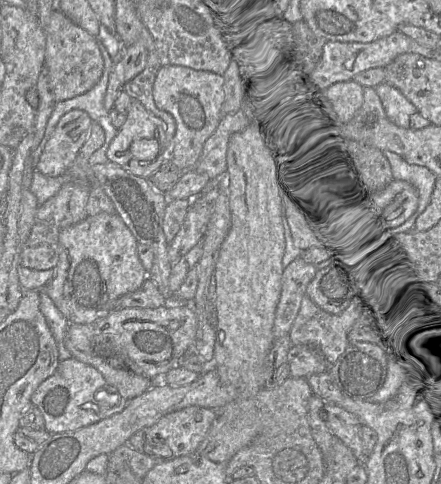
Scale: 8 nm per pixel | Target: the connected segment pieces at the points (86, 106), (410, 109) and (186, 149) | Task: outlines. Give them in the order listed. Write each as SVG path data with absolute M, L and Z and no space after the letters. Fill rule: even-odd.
M97 38L97 44L104 62L101 77L88 91L70 99L57 101L55 103L54 109L45 126L43 138L31 155L34 168L59 119L65 113L73 109L85 111L90 116L92 121L97 122L104 130L104 144L95 150L89 158L90 167L109 161L106 157L106 150L111 140L115 137L117 129L113 126L109 117L109 112L105 109L104 97L108 85L109 73L113 65L113 58L109 55L106 47L102 44L99 38Z
M387 82L376 86L375 92L382 103L387 118L399 127L409 128L410 117L417 112L416 107L397 88Z
M165 65L159 69L153 85L153 98L159 109L170 113L175 119L176 131L171 142L171 156L182 171L195 167L206 140L223 117L223 106L225 101L229 103L229 93L229 76L180 65Z

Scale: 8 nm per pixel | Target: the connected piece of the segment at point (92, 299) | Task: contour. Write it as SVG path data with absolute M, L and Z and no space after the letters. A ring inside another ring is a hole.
M101 212L63 229L55 275L41 289L69 323L92 324L117 307L117 300L139 288L147 271L137 254L137 240L117 213Z

